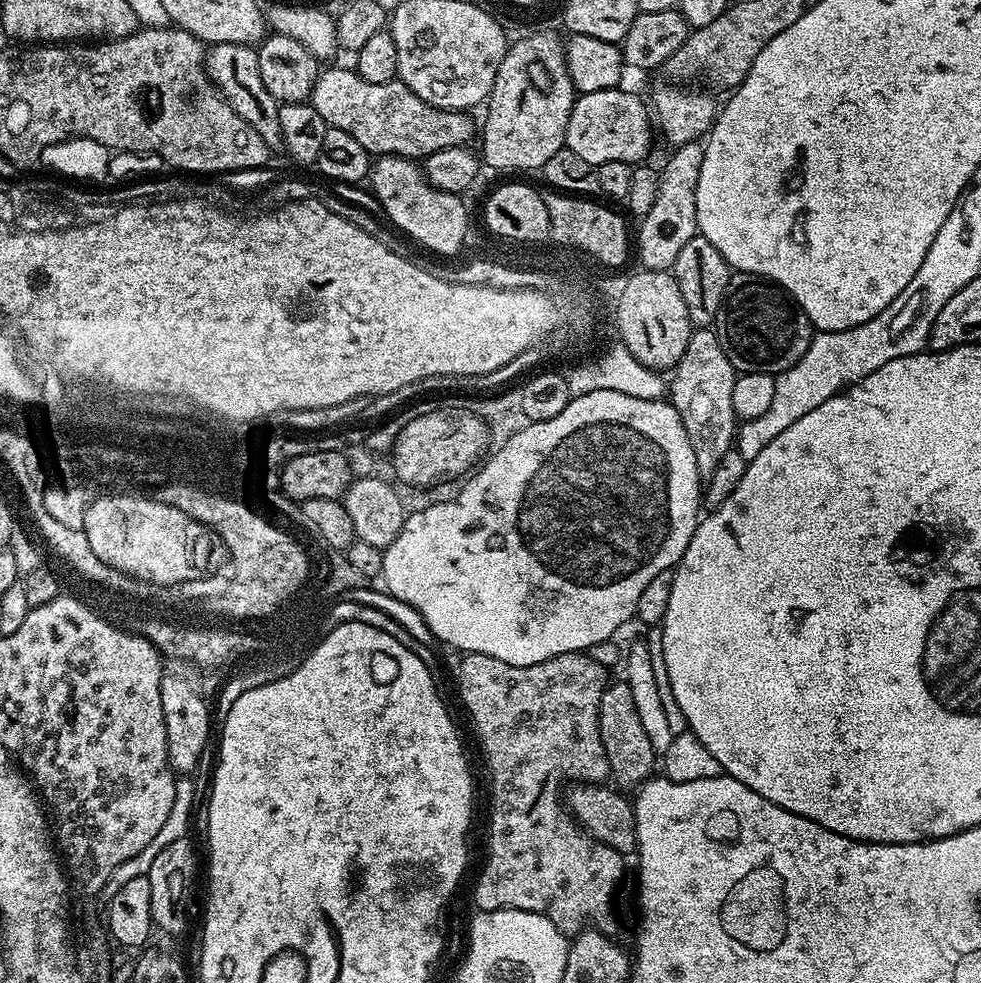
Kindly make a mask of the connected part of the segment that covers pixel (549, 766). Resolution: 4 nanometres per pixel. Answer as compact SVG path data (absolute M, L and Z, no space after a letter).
M469 652L461 655L460 673L456 680L460 683L460 700L466 711L472 715L472 724L476 727L476 736L480 739L480 748L488 759L488 772L492 775L492 825L488 828L488 861L476 880L476 908L481 912L496 912L499 908L517 908L523 912L537 912L548 916L554 926L569 938L575 938L584 929L593 926L604 926L612 916L612 903L616 900L616 891L624 880L625 857L610 846L596 840L591 833L584 831L570 815L569 809L562 803L560 787L564 780L572 782L604 782L609 779L606 750L603 749L602 738L599 737L599 703L602 702L604 689L610 683L609 669L590 658L584 652L558 654L546 662L538 662L534 666L510 666L510 662L498 662L498 658L490 658L490 654Z

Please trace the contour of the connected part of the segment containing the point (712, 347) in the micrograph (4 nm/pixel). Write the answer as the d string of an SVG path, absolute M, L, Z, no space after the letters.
M711 327L696 328L690 342L676 363L676 377L670 380L670 402L680 411L682 426L694 450L694 462L701 481L707 482L722 462L722 457L733 451L738 431L738 417L734 410L736 367L726 358L720 340Z

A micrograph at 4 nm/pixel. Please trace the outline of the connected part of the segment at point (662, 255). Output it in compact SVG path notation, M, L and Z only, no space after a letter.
M693 142L682 144L671 149L672 157L659 169L660 185L658 198L654 206L639 221L640 224L640 260L645 269L668 270L678 258L682 246L697 235L696 226L696 183L702 170L704 144Z

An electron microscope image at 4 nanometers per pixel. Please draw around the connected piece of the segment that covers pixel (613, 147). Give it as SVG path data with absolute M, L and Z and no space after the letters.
M623 87L610 90L594 90L575 97L570 110L569 124L566 126L564 143L568 149L578 154L590 165L602 162L626 162L633 166L652 148L654 120L650 108L632 92L624 92Z

